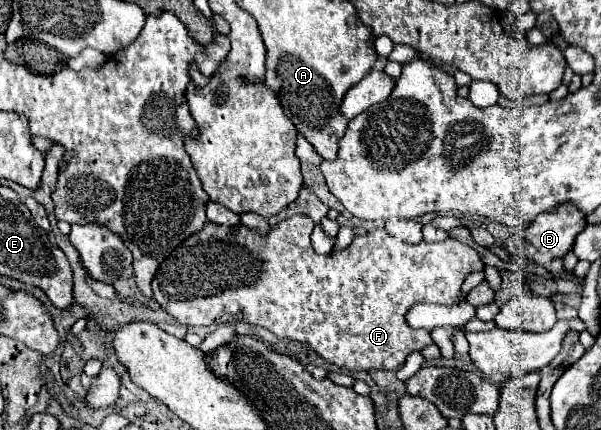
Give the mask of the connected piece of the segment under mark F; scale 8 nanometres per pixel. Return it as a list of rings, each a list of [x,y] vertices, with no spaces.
[[[292,216],[276,226],[272,226],[270,234],[262,236],[258,234],[256,230],[250,230],[242,224],[234,226],[234,228],[228,228],[228,226],[218,226],[218,224],[212,224],[212,222],[206,222],[204,228],[194,234],[192,238],[188,238],[186,242],[182,242],[158,268],[154,280],[152,280],[152,292],[154,292],[154,300],[162,306],[164,312],[168,312],[172,318],[176,318],[180,324],[184,326],[210,326],[210,324],[218,324],[218,322],[250,322],[254,326],[262,326],[262,328],[268,328],[270,332],[274,332],[276,336],[280,338],[290,338],[290,340],[298,340],[298,342],[306,342],[310,344],[326,362],[330,364],[336,364],[340,368],[346,368],[346,370],[372,370],[372,368],[382,368],[382,370],[394,370],[398,366],[404,364],[406,356],[410,352],[416,352],[416,350],[422,350],[424,346],[430,346],[432,344],[432,338],[430,338],[430,332],[428,330],[414,330],[408,326],[404,314],[408,312],[408,308],[416,302],[432,302],[432,304],[458,304],[458,294],[460,294],[460,284],[464,282],[464,278],[470,274],[470,272],[478,272],[478,270],[484,270],[484,262],[480,258],[480,254],[458,242],[458,240],[452,240],[452,238],[446,238],[444,242],[420,242],[420,244],[406,244],[402,240],[396,240],[392,238],[386,230],[374,230],[366,236],[356,236],[352,240],[352,244],[344,250],[340,250],[338,254],[326,254],[326,256],[320,256],[312,250],[312,244],[310,244],[310,234],[312,234],[312,228],[314,228],[314,222],[308,218],[308,216]]]

